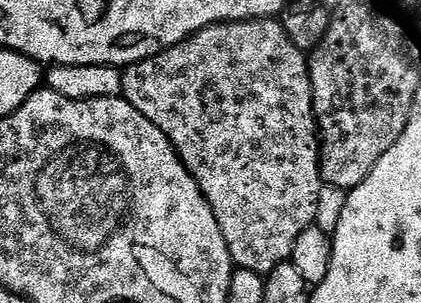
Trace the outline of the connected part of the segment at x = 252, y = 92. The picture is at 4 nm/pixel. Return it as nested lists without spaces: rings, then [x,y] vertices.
[[[265,19],[262,21],[246,21],[243,22],[244,29],[244,45],[195,45],[195,40],[189,39],[182,41],[180,44],[170,47],[166,51],[162,51],[157,57],[153,57],[151,61],[139,61],[136,65],[129,65],[120,74],[122,79],[122,87],[120,92],[124,100],[128,101],[142,115],[146,115],[146,119],[150,119],[150,123],[154,123],[160,130],[167,135],[168,141],[175,149],[180,162],[188,169],[188,173],[196,181],[198,187],[202,191],[204,198],[210,203],[210,211],[214,211],[214,219],[218,219],[218,227],[222,227],[222,239],[226,239],[226,247],[232,256],[232,263],[236,269],[245,269],[246,271],[254,271],[261,275],[267,275],[274,271],[274,267],[285,264],[291,258],[294,251],[294,243],[298,243],[298,235],[302,235],[302,231],[313,228],[316,223],[316,212],[318,211],[318,195],[322,188],[320,179],[320,138],[318,136],[318,126],[316,124],[316,112],[312,110],[312,84],[310,83],[309,58],[306,53],[300,50],[291,42],[287,35],[287,31],[283,29],[281,22],[276,19]]]

